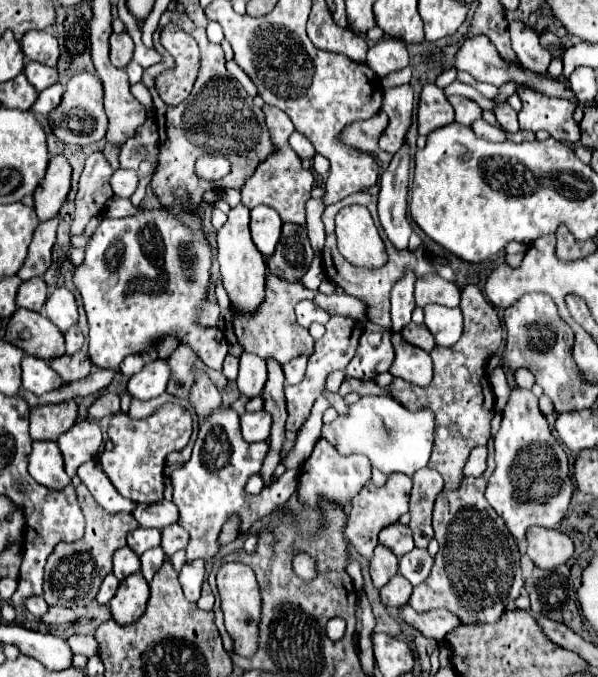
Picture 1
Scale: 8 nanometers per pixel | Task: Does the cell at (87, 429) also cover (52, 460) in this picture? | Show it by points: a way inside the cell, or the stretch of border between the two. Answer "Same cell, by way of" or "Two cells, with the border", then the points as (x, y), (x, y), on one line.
Two cells, with the border (57, 441), (57, 444), (59, 445), (59, 448), (61, 449), (64, 458), (65, 470), (67, 471), (67, 474), (72, 478)

